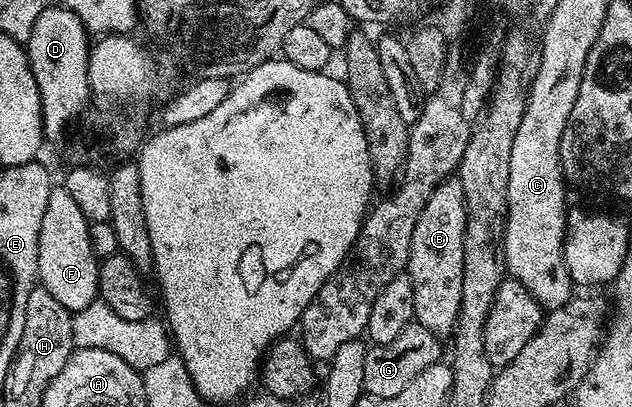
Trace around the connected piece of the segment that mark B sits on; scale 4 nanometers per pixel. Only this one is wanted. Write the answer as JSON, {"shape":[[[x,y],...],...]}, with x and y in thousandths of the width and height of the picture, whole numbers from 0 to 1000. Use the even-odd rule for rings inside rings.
{"shape":[[[726,432],[701,445],[674,489],[649,597],[644,676],[655,695],[655,786],[691,823],[714,821],[731,744],[731,646],[737,587],[737,499]]]}

